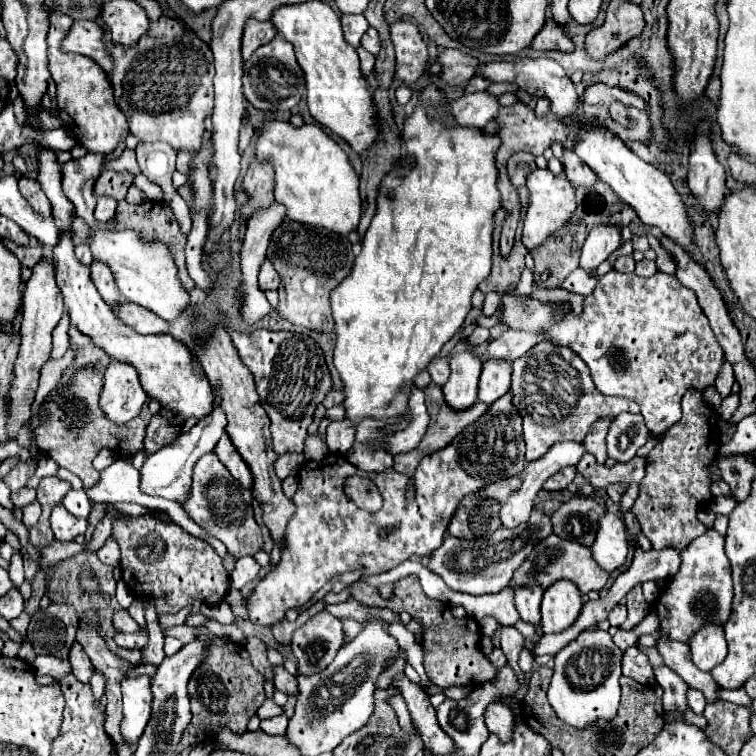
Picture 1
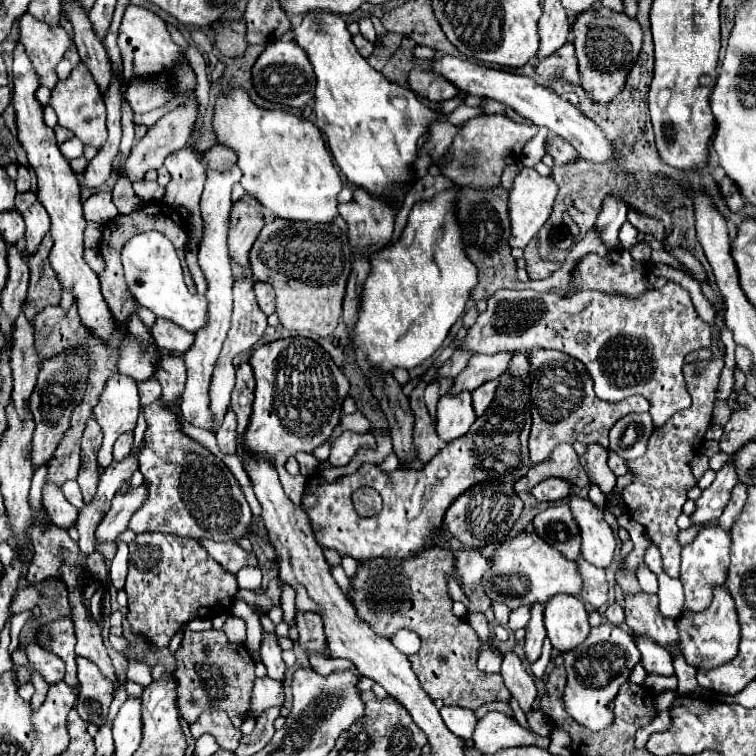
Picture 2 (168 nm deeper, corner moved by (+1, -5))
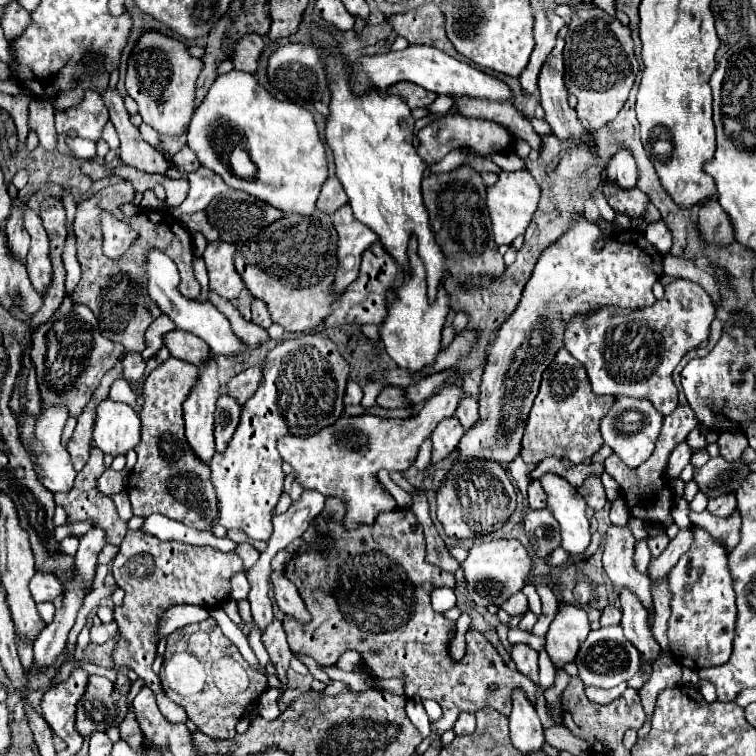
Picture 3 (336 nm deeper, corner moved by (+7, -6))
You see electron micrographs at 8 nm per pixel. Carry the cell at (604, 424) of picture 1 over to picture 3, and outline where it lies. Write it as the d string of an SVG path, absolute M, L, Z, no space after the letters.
M588 476L588 478L584 480L584 484L578 488L578 492L584 496L586 504L588 504L594 512L602 510L602 508L606 506L606 502L608 502L608 500L606 500L604 486L602 486L600 478L596 478L596 476Z

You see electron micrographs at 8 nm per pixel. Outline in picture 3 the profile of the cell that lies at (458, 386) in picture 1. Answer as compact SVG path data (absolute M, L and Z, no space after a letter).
M450 416L450 418L444 418L442 422L438 422L438 426L432 432L432 444L434 444L432 462L438 462L438 460L446 458L450 452L454 452L462 434L464 434L464 428L456 416Z

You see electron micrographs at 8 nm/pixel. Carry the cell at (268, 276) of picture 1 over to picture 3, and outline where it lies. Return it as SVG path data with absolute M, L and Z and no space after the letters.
M258 298L252 302L252 322L262 326L262 328L268 328L272 324L270 314L266 310L266 304L262 300L258 300Z

